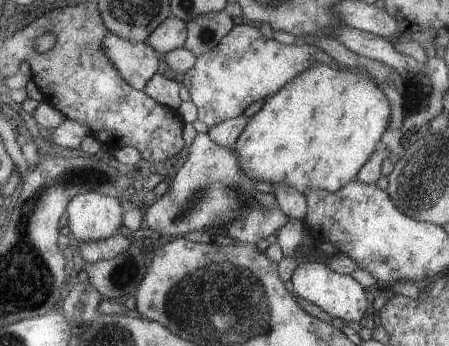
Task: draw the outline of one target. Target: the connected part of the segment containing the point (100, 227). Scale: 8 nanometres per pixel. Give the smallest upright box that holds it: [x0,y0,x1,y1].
[67,192,123,242]

